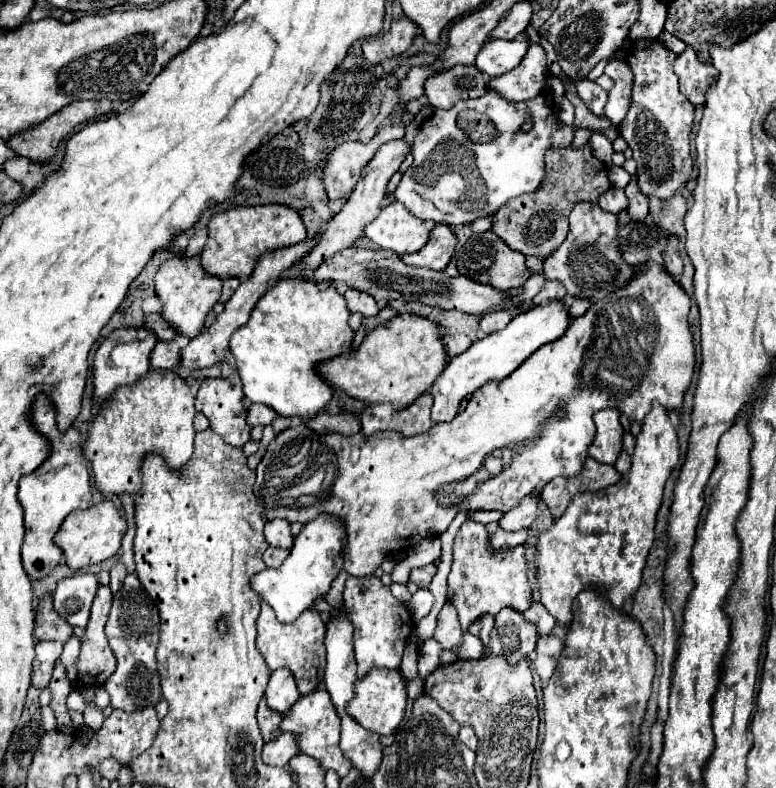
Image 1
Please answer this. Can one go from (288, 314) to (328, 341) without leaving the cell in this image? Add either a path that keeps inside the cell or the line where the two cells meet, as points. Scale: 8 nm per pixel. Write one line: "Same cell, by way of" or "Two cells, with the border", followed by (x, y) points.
Same cell, by way of (297, 312), (311, 330)

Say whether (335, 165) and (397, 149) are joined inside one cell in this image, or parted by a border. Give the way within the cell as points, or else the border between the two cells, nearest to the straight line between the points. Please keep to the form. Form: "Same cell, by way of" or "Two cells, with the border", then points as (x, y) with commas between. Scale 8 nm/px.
Two cells, with the border (348, 198), (352, 195), (354, 186), (356, 186), (362, 175), (362, 170), (374, 157), (378, 148), (386, 142), (403, 139)

